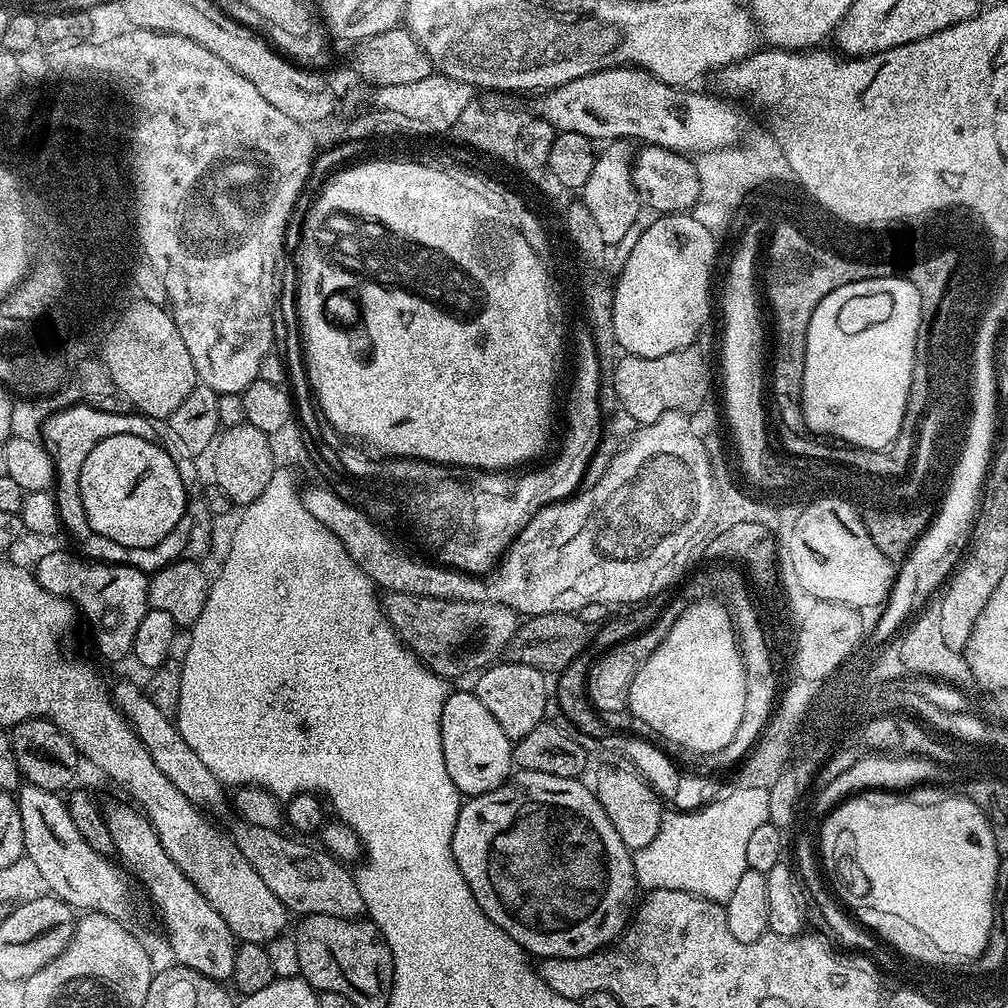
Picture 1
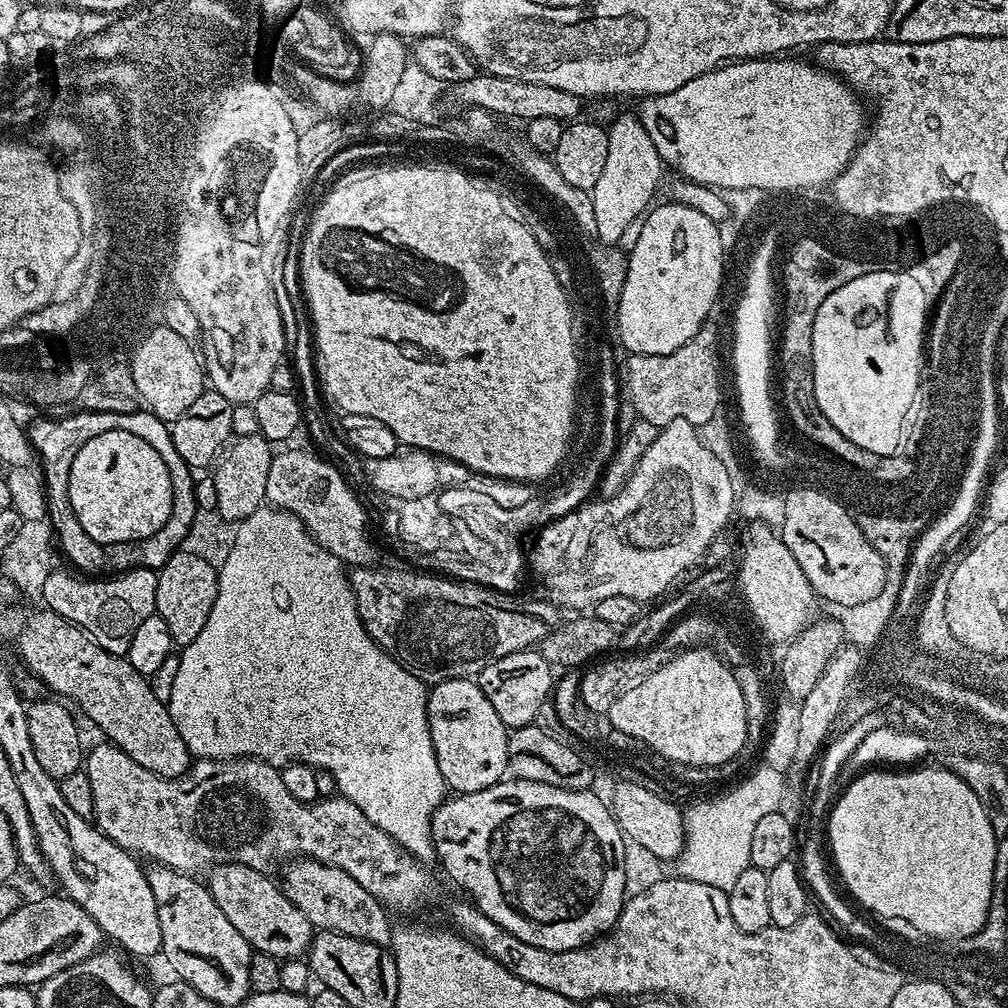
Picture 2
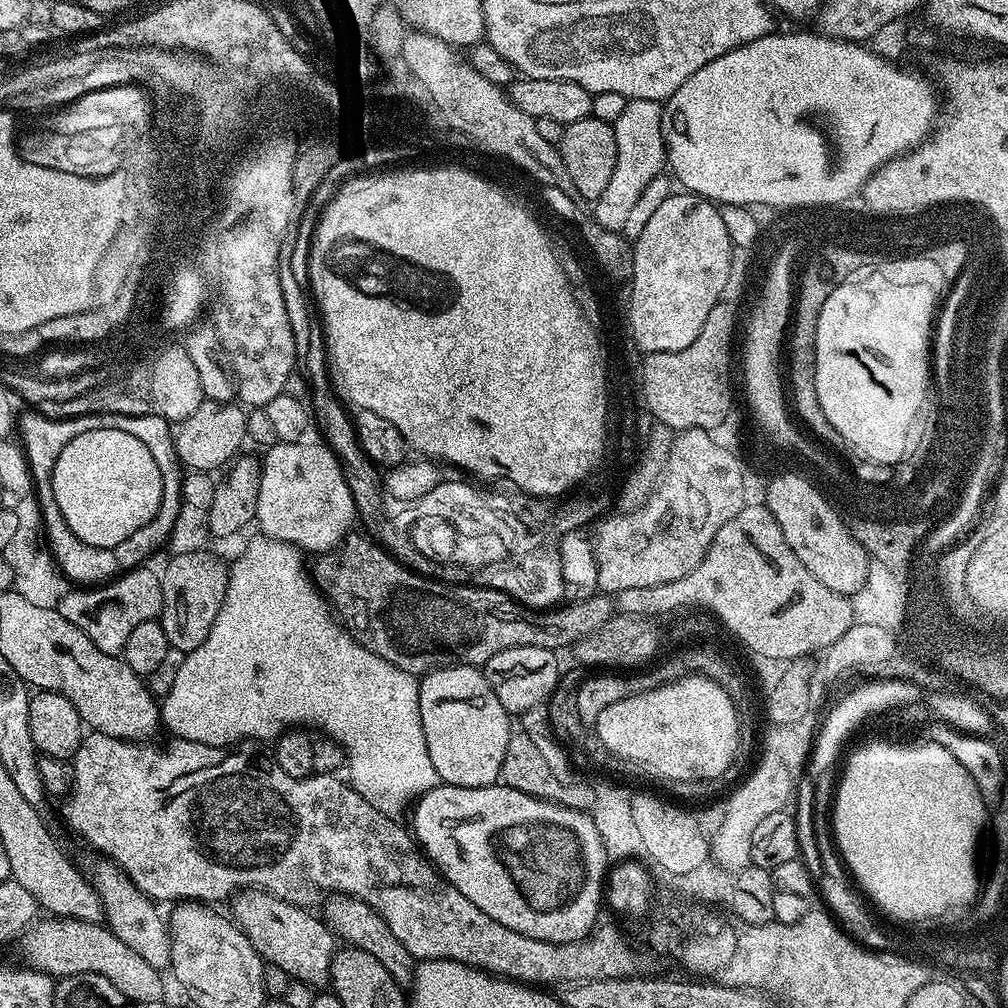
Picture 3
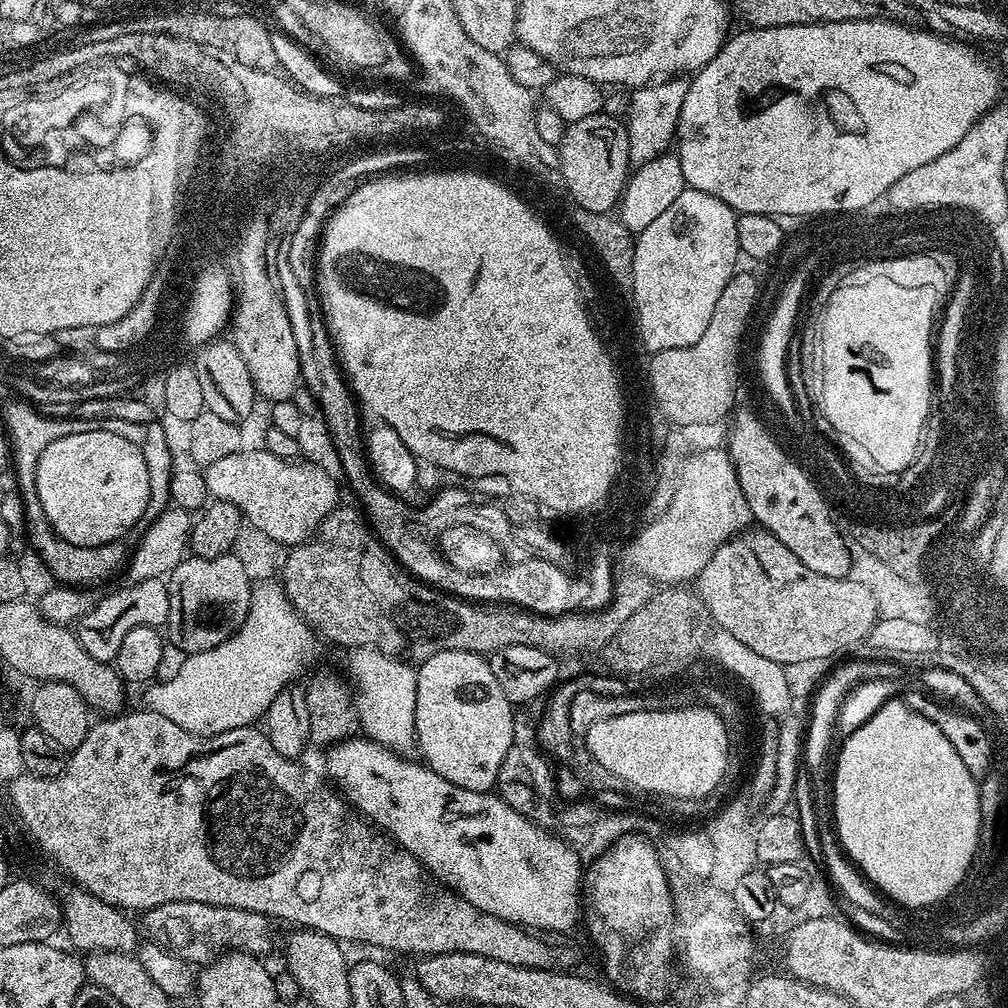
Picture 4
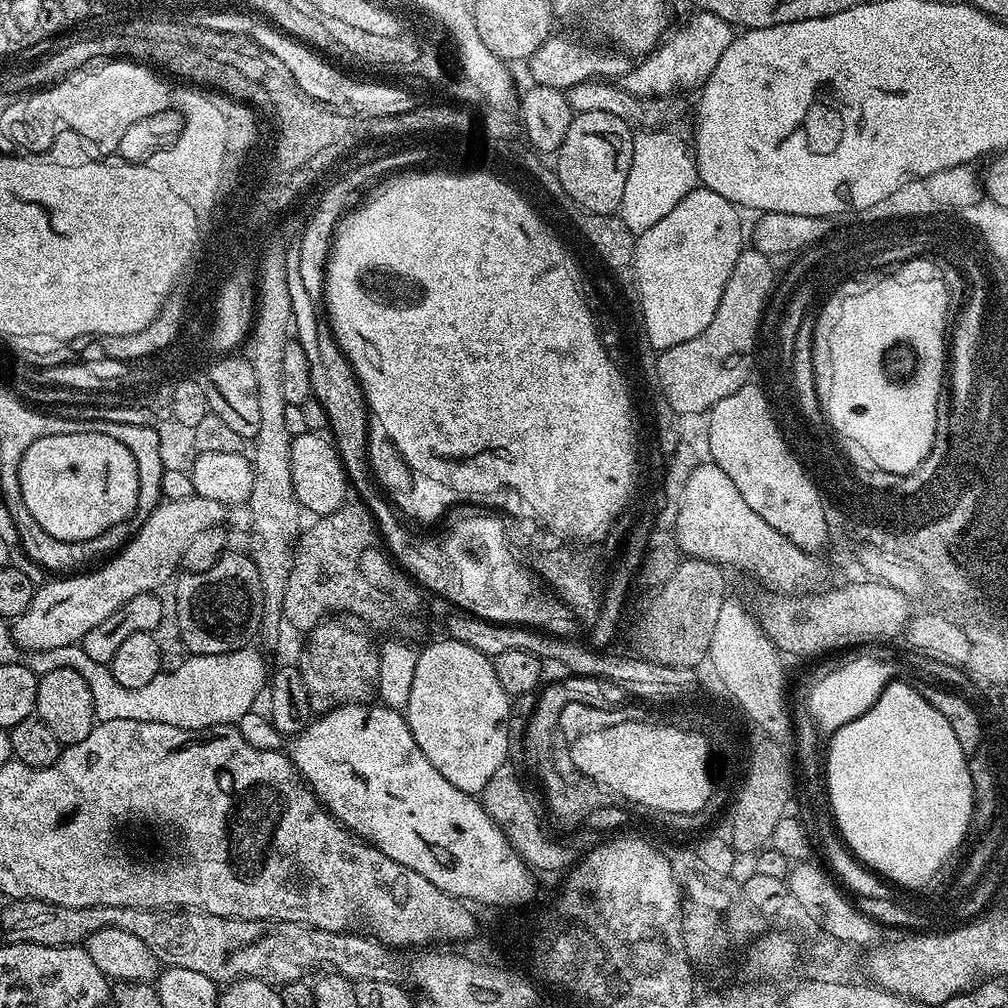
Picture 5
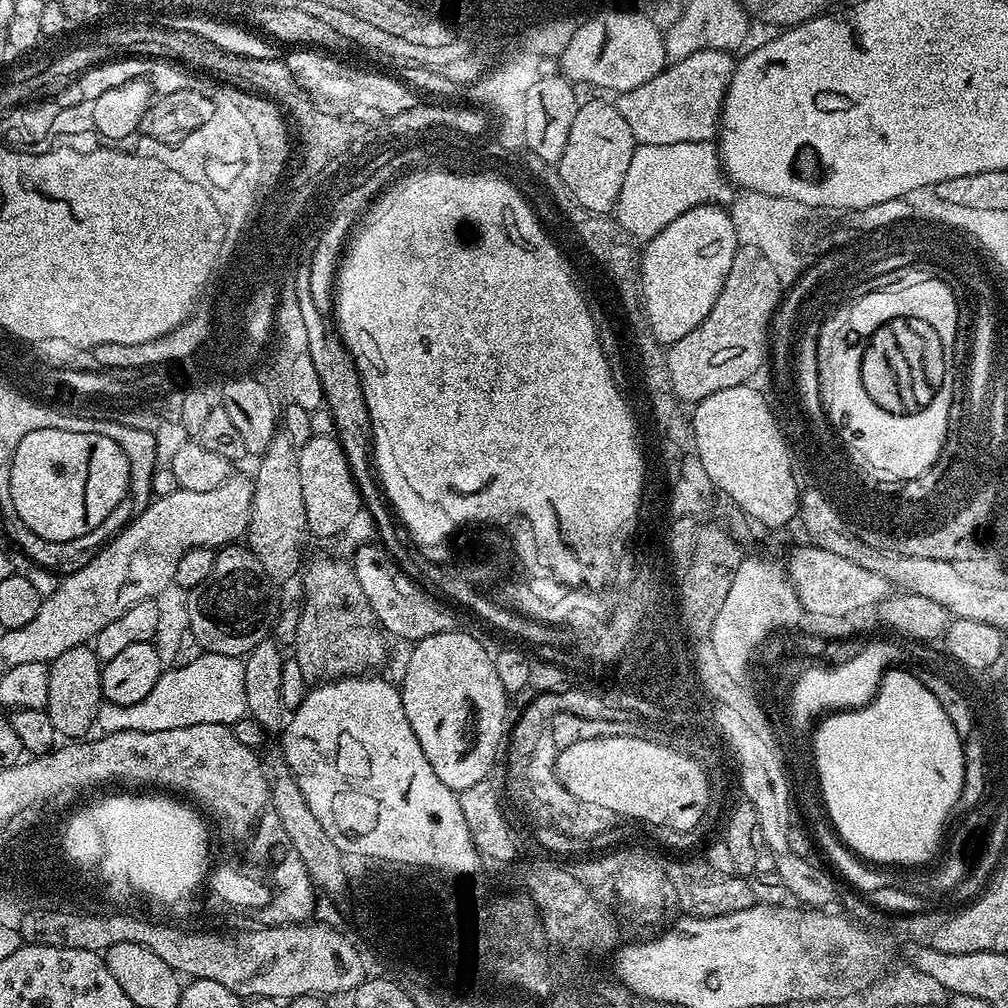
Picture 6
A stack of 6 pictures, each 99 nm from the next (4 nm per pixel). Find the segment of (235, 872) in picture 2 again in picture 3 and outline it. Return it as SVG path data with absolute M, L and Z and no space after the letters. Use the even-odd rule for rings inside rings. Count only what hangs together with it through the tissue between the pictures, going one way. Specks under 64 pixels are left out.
M255 887L235 893L231 897L231 904L231 919L238 925L240 931L245 932L250 938L252 945L269 965L281 967L289 973L292 980L301 980L303 984L317 990L323 989L329 983L332 958L338 951L338 940L321 917L319 920L318 917L311 916L313 913L309 909L299 908L296 904L287 904L285 900L274 898L270 893L259 891Z

